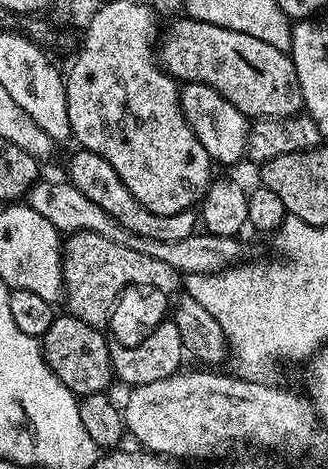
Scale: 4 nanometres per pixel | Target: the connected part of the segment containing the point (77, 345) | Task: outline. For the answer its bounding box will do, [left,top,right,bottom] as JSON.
[40,313,114,397]

